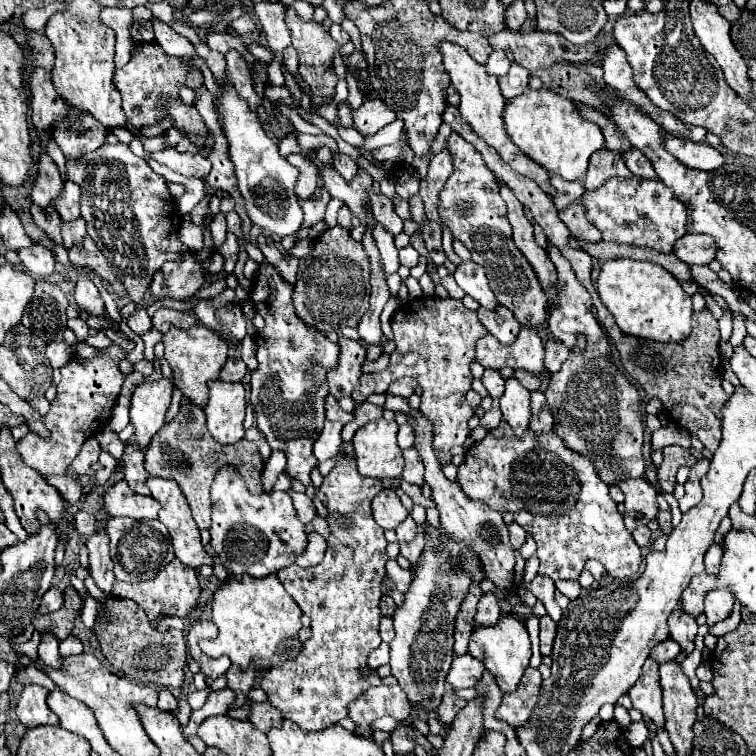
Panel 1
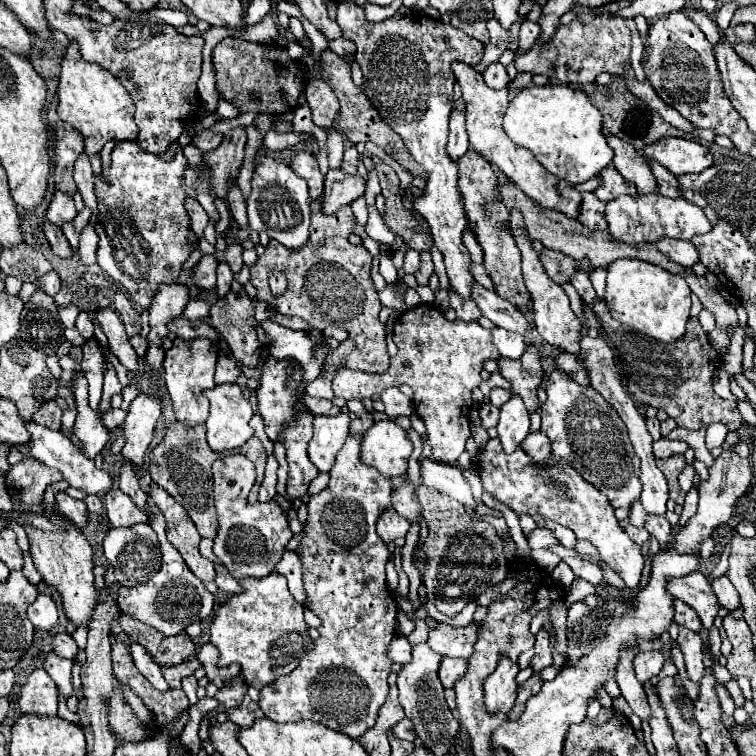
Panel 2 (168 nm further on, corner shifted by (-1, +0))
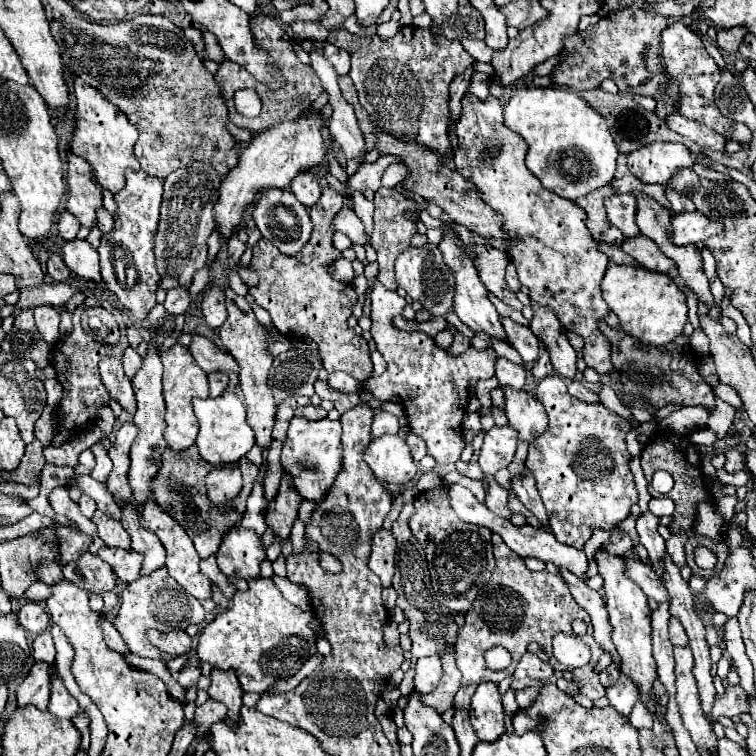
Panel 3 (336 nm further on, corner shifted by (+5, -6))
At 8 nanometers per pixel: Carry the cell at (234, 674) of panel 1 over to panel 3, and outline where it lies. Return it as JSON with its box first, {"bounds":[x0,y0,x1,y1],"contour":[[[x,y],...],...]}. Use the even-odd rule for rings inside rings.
{"bounds":[194,700,228,736],"contour":[[[208,700],[206,704],[198,706],[196,708],[196,716],[194,716],[194,724],[198,726],[196,728],[198,736],[202,736],[210,728],[210,724],[220,722],[226,716],[226,712],[228,712],[226,706],[220,704],[220,702],[216,702],[216,700]]]}

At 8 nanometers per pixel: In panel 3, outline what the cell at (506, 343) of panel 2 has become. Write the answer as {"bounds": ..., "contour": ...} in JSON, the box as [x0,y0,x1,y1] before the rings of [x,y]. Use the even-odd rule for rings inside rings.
{"bounds":[496,356,526,390],"contour":[[[504,356],[496,358],[496,378],[500,382],[500,388],[514,388],[522,390],[526,382],[526,370],[514,362],[510,362]]]}

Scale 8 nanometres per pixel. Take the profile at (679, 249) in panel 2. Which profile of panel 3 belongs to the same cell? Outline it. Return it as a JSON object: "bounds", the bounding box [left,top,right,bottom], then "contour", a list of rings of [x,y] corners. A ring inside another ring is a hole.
{"bounds":[622,234,674,274],"contour":[[[642,234],[624,240],[622,250],[626,254],[630,254],[632,258],[636,258],[648,270],[662,272],[662,274],[668,274],[674,270],[674,260],[670,260],[666,254],[662,254],[660,248],[652,240],[646,240],[646,236],[642,236]]]}

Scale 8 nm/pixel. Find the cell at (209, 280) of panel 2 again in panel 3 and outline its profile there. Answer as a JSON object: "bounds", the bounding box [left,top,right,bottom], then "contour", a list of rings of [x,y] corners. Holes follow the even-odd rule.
{"bounds":[164,288,192,314],"contour":[[[172,288],[168,290],[168,296],[164,300],[164,306],[168,310],[168,314],[184,314],[188,310],[192,302],[192,296],[190,296],[190,290],[188,288]]]}

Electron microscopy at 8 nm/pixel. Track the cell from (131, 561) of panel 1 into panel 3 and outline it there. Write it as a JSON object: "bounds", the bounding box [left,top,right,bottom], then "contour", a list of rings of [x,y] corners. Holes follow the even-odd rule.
{"bounds":[98,546,142,584],"contour":[[[104,546],[98,550],[98,556],[112,566],[114,574],[124,584],[130,584],[140,578],[140,572],[142,572],[142,554],[140,552]]]}

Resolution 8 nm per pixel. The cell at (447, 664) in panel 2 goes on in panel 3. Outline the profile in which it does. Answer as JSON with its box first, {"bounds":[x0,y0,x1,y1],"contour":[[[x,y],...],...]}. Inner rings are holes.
{"bounds":[414,656,442,694],"contour":[[[436,656],[418,660],[416,676],[414,676],[414,686],[418,692],[424,692],[424,694],[434,692],[440,678],[442,678],[442,664]]]}

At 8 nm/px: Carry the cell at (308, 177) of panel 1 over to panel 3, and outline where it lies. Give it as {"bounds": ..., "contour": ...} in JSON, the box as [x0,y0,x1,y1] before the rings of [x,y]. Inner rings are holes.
{"bounds":[290,170,320,206],"contour":[[[310,170],[300,172],[300,174],[292,180],[290,190],[294,192],[294,196],[296,196],[304,206],[312,206],[312,204],[316,204],[318,198],[320,198],[318,178],[316,178]]]}

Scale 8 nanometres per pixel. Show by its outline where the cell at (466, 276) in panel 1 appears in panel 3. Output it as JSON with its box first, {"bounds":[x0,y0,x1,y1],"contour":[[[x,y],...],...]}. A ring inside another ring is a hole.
{"bounds":[500,318,540,362],"contour":[[[500,318],[504,332],[506,332],[506,342],[518,350],[518,354],[522,356],[524,362],[534,362],[540,354],[540,346],[538,346],[538,338],[534,336],[534,332],[510,318]]]}

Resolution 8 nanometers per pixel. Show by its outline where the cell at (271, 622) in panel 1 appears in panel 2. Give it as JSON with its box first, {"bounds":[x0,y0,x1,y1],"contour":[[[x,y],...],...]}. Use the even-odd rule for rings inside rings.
{"bounds":[210,572,314,690],"contour":[[[272,572],[264,578],[244,578],[240,584],[244,592],[228,598],[216,610],[210,626],[210,642],[220,650],[218,666],[238,662],[246,684],[260,690],[276,678],[290,674],[314,642],[306,636],[308,624],[302,614],[304,608],[288,592],[286,578],[282,574]]]}

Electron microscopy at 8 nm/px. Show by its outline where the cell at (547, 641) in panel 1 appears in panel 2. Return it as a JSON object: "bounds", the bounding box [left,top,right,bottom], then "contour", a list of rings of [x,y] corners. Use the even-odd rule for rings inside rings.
{"bounds":[530,630,552,672],"contour":[[[540,630],[536,634],[536,644],[534,644],[534,658],[530,662],[530,668],[534,672],[540,672],[542,668],[552,664],[552,650],[550,650],[550,636],[548,630]]]}

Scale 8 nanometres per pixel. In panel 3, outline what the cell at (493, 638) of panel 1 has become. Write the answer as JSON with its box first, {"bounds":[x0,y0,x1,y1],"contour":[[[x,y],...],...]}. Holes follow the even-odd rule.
{"bounds":[470,682,504,742],"contour":[[[486,682],[476,688],[470,706],[470,722],[482,742],[494,742],[504,734],[504,708],[498,684]]]}

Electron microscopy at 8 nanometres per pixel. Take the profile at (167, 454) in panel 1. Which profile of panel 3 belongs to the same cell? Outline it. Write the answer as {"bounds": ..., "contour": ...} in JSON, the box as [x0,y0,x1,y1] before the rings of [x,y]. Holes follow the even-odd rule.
{"bounds":[154,446,260,558],"contour":[[[190,446],[188,450],[182,450],[182,452],[174,452],[174,450],[166,448],[166,452],[162,454],[162,468],[158,470],[158,476],[154,476],[156,504],[160,508],[164,508],[186,530],[186,534],[192,538],[194,548],[200,554],[200,558],[216,554],[216,550],[222,542],[222,534],[240,522],[244,508],[246,508],[246,498],[260,472],[260,468],[254,466],[248,458],[238,460],[238,468],[242,468],[242,474],[248,478],[248,490],[240,492],[240,496],[236,498],[236,506],[226,506],[226,508],[218,510],[218,506],[210,504],[210,500],[206,496],[206,486],[204,486],[204,478],[212,468],[214,468],[212,464],[206,464],[206,460],[202,460],[202,456],[198,456],[196,446]]]}

